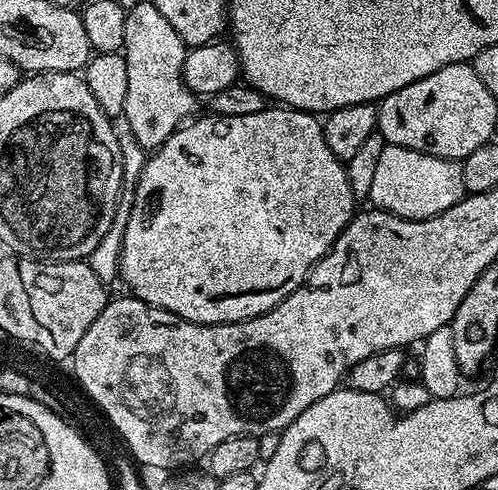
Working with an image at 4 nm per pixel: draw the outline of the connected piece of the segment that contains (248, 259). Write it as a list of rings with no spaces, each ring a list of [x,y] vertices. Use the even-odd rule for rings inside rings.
[[[266,107],[262,111],[258,111],[258,115],[226,115],[225,117],[217,117],[215,115],[207,115],[208,117],[197,116],[195,119],[189,120],[180,126],[175,133],[171,133],[166,139],[166,143],[162,143],[147,158],[141,177],[138,179],[137,194],[134,195],[134,207],[130,212],[130,219],[127,220],[125,237],[122,239],[120,270],[119,276],[122,281],[129,285],[131,296],[144,301],[147,305],[153,305],[159,309],[170,311],[174,315],[178,315],[187,321],[193,321],[199,325],[231,325],[234,321],[249,321],[251,317],[262,315],[266,311],[270,311],[278,303],[282,303],[282,299],[286,299],[294,292],[299,285],[304,284],[308,279],[308,273],[316,264],[326,256],[330,251],[330,247],[338,239],[338,235],[347,225],[352,222],[354,214],[357,212],[358,198],[351,191],[350,179],[345,162],[339,161],[334,155],[334,151],[330,151],[330,147],[326,147],[326,135],[321,118],[315,113],[305,113],[303,109],[289,109],[287,107]]]

